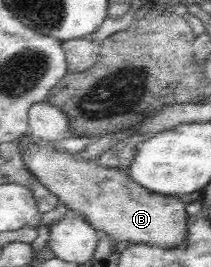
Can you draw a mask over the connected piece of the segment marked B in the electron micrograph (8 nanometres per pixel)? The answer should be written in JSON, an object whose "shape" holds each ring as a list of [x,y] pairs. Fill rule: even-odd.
{"shape":[[[34,140],[23,154],[23,162],[27,169],[46,187],[53,192],[60,203],[64,203],[84,217],[94,230],[104,233],[116,242],[127,242],[129,245],[146,244],[164,249],[185,249],[189,237],[189,216],[186,212],[186,204],[172,196],[152,193],[144,187],[136,184],[130,176],[118,171],[116,167],[100,167],[95,160],[76,161],[74,155],[58,153],[46,146],[46,141]]]}

